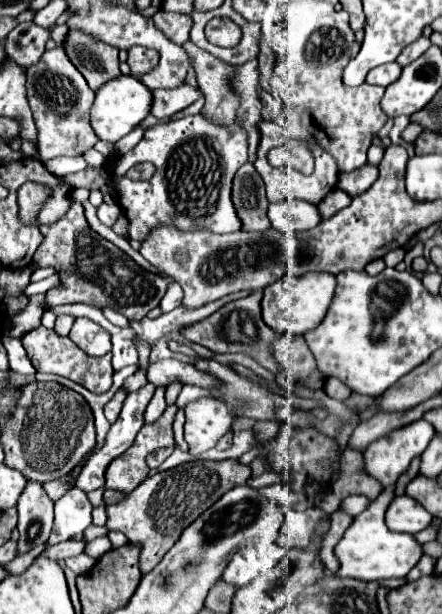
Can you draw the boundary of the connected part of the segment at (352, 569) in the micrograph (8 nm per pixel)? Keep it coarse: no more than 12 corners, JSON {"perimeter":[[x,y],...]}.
{"perimeter":[[385,488],[335,546],[339,576],[403,578],[423,556],[391,532]]}

